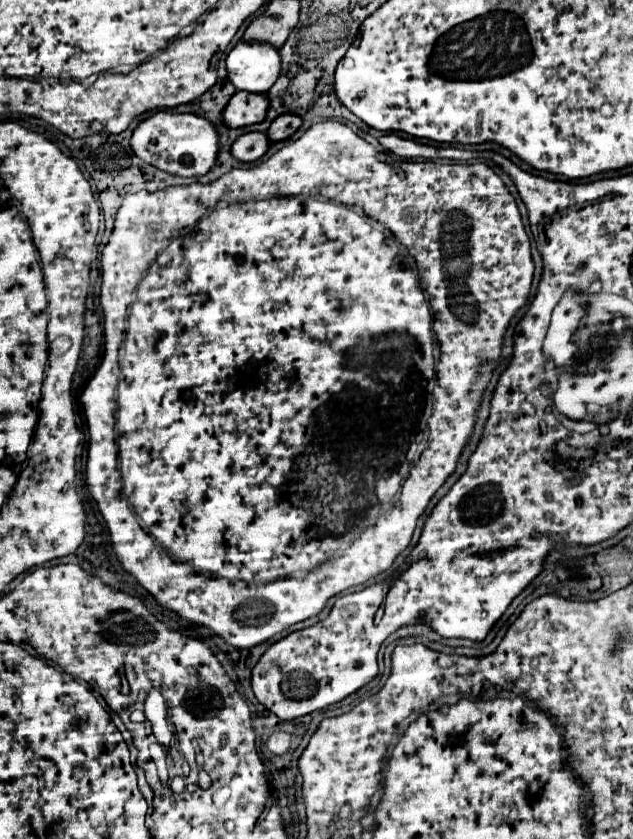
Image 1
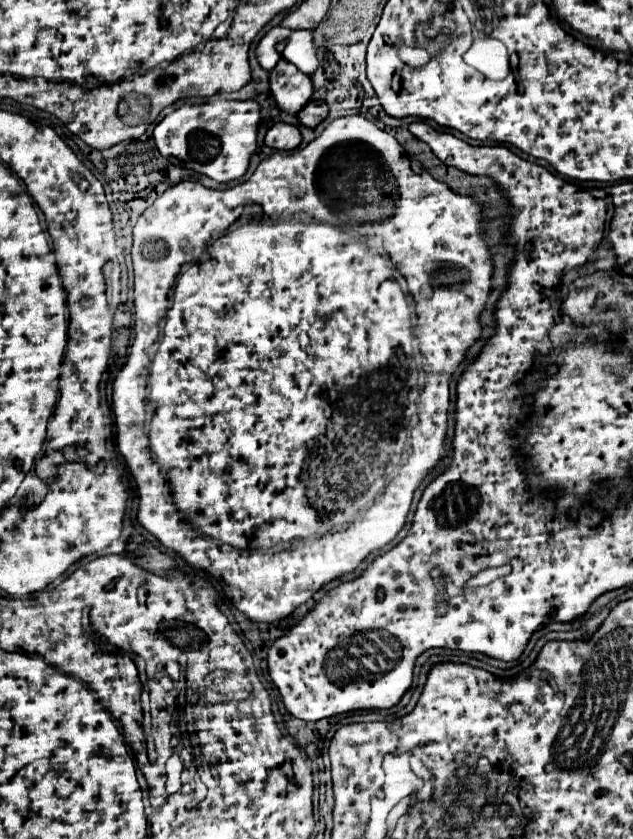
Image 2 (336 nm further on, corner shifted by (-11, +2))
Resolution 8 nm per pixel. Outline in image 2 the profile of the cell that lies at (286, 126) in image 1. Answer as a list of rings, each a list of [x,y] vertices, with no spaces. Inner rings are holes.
[[[308,101],[308,105],[298,113],[298,121],[306,127],[316,127],[326,115],[328,115],[328,105],[326,103]]]

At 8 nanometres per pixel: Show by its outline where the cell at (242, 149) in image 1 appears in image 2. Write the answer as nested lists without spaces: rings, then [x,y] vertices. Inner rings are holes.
[[[276,123],[274,127],[268,129],[264,143],[272,149],[282,149],[282,151],[290,151],[296,149],[302,141],[302,135],[298,131],[298,127],[288,125],[288,123]]]

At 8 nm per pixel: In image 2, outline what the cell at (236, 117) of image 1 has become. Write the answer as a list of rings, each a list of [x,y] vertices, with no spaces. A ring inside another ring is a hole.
[[[280,61],[270,71],[270,93],[284,113],[298,113],[312,97],[310,75],[300,73],[292,63]]]

